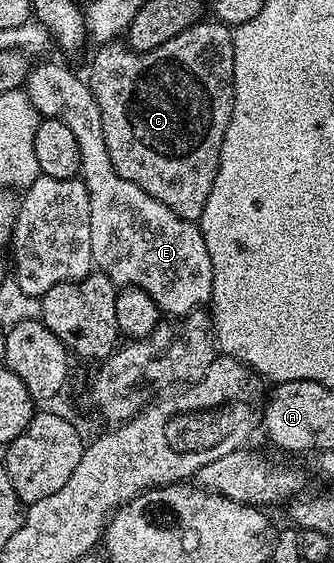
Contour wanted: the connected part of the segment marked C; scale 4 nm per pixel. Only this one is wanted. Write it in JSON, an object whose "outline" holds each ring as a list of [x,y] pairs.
{"outline":[[[200,22],[187,28],[177,38],[169,38],[169,42],[161,42],[148,52],[134,52],[123,42],[108,42],[98,49],[99,53],[91,60],[91,76],[89,83],[97,98],[97,106],[101,106],[101,126],[105,130],[105,146],[109,146],[109,158],[121,178],[139,184],[157,202],[165,202],[181,218],[198,221],[205,210],[205,202],[209,198],[209,190],[213,190],[215,175],[219,169],[219,155],[225,138],[225,130],[229,126],[229,118],[233,114],[233,98],[235,83],[233,82],[233,32],[222,22]]]}

